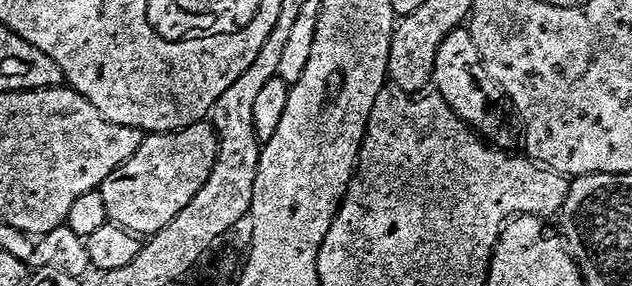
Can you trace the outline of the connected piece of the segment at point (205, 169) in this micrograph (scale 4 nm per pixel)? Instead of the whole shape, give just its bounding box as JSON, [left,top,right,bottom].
[97,119,219,238]

